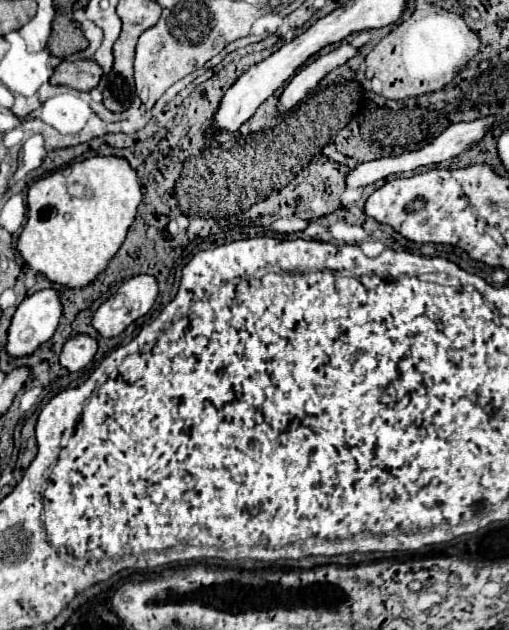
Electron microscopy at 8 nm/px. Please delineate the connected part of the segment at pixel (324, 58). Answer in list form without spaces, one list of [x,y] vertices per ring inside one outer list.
[[[343,43],[337,49],[319,55],[309,65],[301,67],[283,87],[283,93],[279,95],[277,105],[275,105],[277,111],[285,113],[293,109],[297,103],[301,103],[305,97],[309,97],[319,87],[321,79],[325,79],[339,65],[345,65],[357,53],[359,53],[359,47],[355,47],[353,43]]]

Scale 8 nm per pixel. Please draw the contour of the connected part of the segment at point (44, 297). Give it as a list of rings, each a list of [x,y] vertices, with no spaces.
[[[41,289],[29,295],[15,311],[9,325],[7,353],[13,357],[31,355],[41,343],[49,341],[63,313],[57,289]]]

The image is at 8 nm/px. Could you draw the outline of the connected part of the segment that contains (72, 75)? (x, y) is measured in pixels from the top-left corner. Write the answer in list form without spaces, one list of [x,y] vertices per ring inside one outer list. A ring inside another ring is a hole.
[[[89,59],[61,61],[55,67],[49,83],[51,85],[69,85],[79,91],[89,91],[89,89],[97,87],[101,75],[103,75],[103,71],[95,61],[89,61]]]

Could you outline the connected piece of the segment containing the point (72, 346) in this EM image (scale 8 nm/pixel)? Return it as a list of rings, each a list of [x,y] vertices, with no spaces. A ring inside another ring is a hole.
[[[75,333],[65,343],[59,361],[69,371],[79,371],[95,357],[95,353],[97,353],[97,339],[93,339],[87,333]]]

